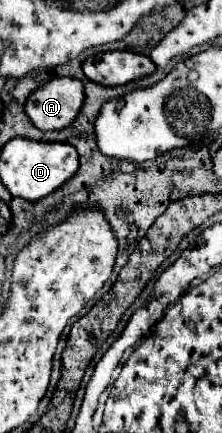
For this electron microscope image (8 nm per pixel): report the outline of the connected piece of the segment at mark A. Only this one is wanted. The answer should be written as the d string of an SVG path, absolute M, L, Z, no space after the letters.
M52 77L24 103L24 111L38 129L64 129L82 107L82 83L72 77Z

